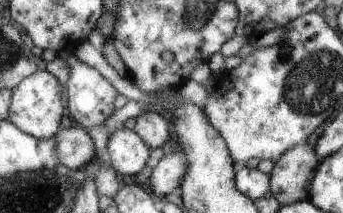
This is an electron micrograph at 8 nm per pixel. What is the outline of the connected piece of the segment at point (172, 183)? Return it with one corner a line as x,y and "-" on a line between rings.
183,152
166,154
150,176
152,191
158,197
170,195
176,188
181,187
183,177
187,172
186,156

